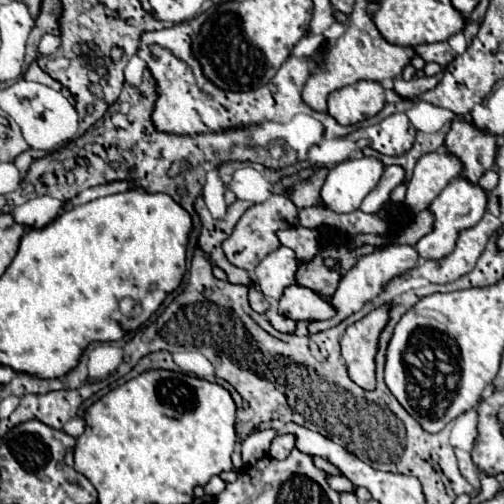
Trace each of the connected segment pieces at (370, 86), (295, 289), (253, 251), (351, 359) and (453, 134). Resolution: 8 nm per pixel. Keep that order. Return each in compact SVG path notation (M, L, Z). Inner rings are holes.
M359 80L329 96L329 114L343 126L363 122L385 106L385 88L375 80Z
M297 284L289 286L279 300L279 314L289 316L291 320L327 320L335 316L335 306L329 300L323 300L309 288L301 288Z
M271 194L265 202L253 204L251 208L245 210L245 214L235 224L231 236L223 242L223 252L225 252L225 256L229 258L231 264L235 264L237 268L243 268L247 272L253 272L255 266L267 254L275 252L281 246L281 242L275 236L275 232L283 230L283 228L291 228L291 226L299 226L295 204L287 196L283 196L283 194Z
M383 304L353 322L341 338L341 356L349 378L363 390L375 388L375 354L379 336L389 322L389 304Z
M453 120L445 146L449 148L449 152L465 160L465 172L461 174L467 180L477 182L479 176L485 170L491 170L495 164L497 134L481 130L467 120Z

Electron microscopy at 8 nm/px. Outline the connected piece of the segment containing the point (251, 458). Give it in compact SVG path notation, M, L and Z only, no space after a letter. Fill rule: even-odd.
M259 430L259 432L253 432L251 436L247 436L241 442L241 452L243 452L245 466L255 464L257 460L261 460L263 452L269 450L269 444L271 444L273 436L277 436L277 434L279 432L273 432L273 430Z

